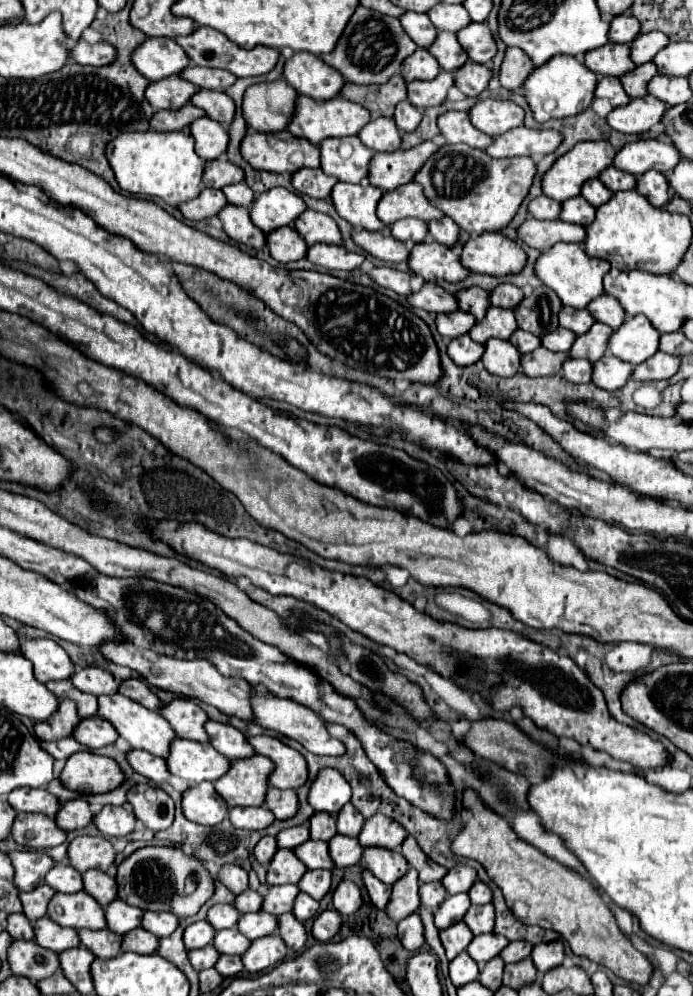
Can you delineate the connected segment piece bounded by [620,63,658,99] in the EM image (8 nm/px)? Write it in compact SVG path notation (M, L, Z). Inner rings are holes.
M646 63L646 65L636 67L634 71L630 71L630 75L622 77L620 81L622 81L624 91L626 91L632 99L636 99L636 97L644 97L644 95L648 93L646 87L648 87L650 79L656 77L656 75L658 75L656 65L654 65L654 63Z

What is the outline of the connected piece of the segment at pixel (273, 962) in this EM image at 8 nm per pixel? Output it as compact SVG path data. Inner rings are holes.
M268 935L266 939L252 941L250 951L242 955L244 967L248 973L262 973L268 971L268 967L276 967L288 957L288 947L282 943L280 935Z

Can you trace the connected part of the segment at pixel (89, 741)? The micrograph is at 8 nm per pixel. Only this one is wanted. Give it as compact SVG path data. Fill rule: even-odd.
M96 715L90 719L82 719L82 723L78 723L78 727L74 729L74 739L78 739L78 743L86 745L88 749L100 749L112 745L118 739L118 735L106 719Z

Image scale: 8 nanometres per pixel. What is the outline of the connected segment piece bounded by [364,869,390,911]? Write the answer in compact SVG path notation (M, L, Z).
M368 869L364 871L364 885L366 885L366 889L368 889L368 895L370 895L372 903L374 903L378 909L386 911L386 905L388 905L388 901L390 901L390 887L386 887L380 879L376 879L374 875L370 875Z

